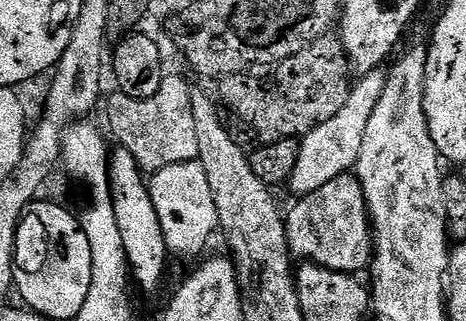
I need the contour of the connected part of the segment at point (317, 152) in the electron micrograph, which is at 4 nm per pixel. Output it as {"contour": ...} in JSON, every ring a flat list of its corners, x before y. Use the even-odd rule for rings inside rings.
{"contour":[[386,70,366,72,363,79,351,88,349,101,345,101,345,109,337,113,337,117,329,117,317,129,313,129,308,135,302,136,299,144,299,160,297,169,291,174,290,190,296,191,296,196,302,197,321,189,321,185,329,185,333,177,348,174,354,168,357,157,361,153,361,141,365,141,365,129,369,126,369,119,373,117,373,111,381,101,381,97,387,88,389,78]]}

